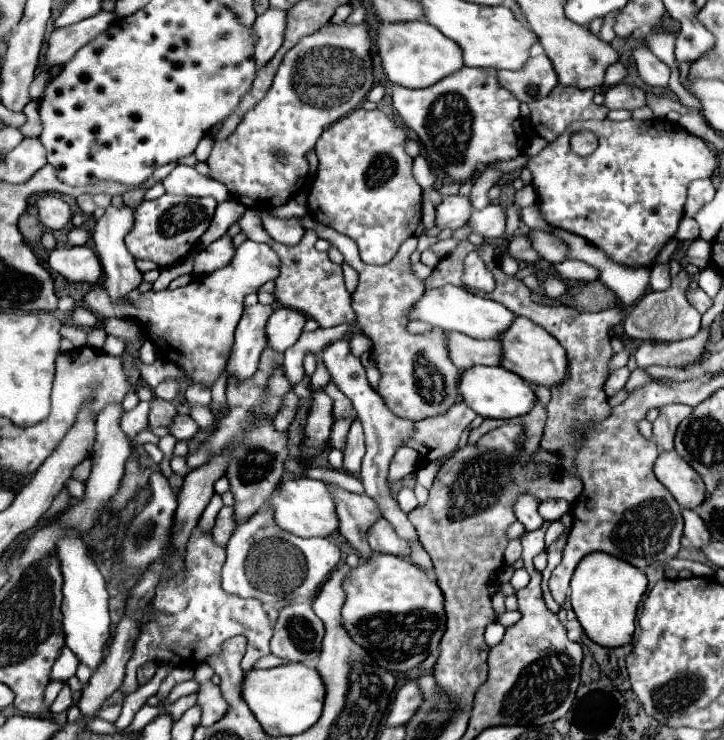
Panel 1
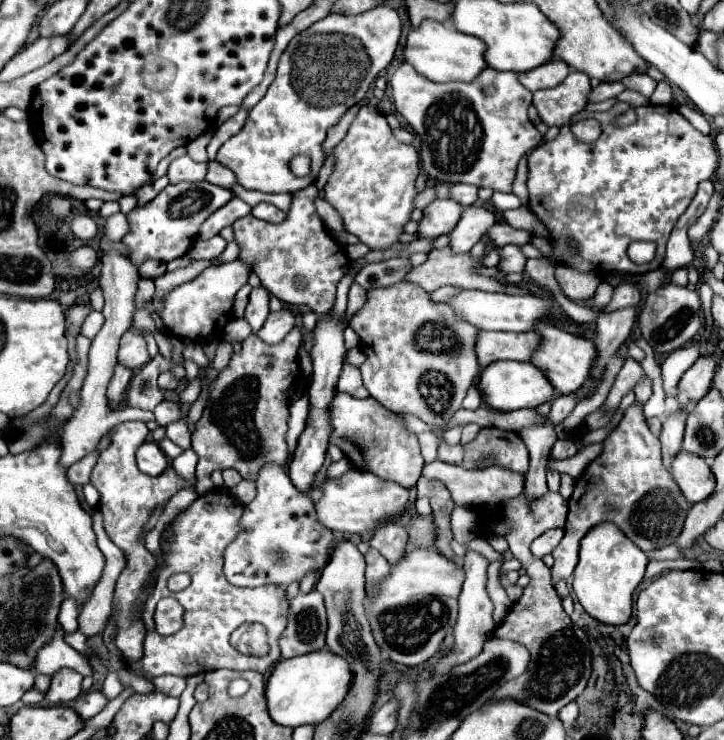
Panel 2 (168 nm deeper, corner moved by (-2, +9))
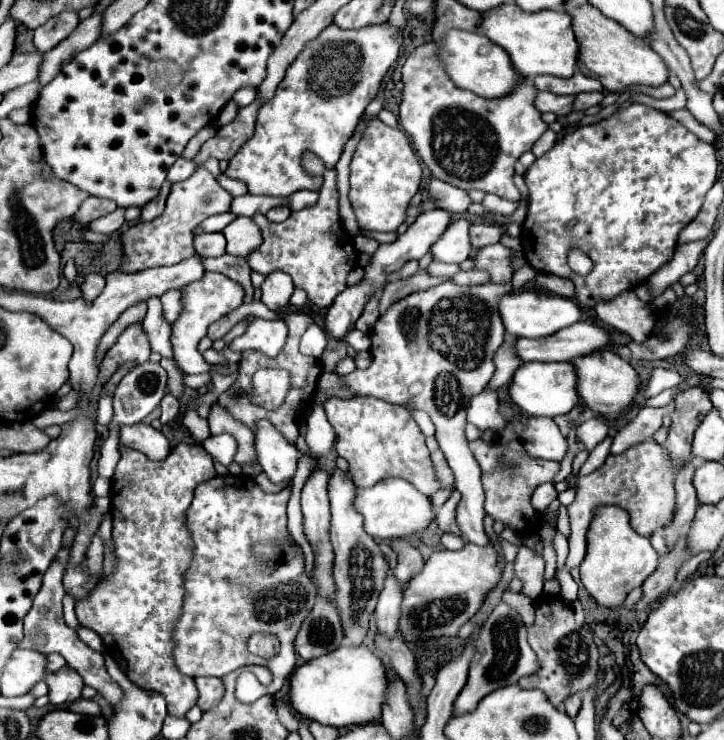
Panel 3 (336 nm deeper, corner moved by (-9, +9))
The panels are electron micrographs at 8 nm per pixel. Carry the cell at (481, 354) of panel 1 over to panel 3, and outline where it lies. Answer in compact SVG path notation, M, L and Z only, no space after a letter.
M580 321L546 339L518 339L516 351L524 361L554 363L602 351L610 345L610 341L612 335L608 329L590 321Z

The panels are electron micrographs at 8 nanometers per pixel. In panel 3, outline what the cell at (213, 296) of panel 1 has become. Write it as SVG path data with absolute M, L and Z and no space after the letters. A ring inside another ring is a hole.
M208 271L200 281L186 285L182 291L184 291L184 309L182 309L182 315L178 317L178 321L172 325L172 337L170 337L172 349L174 349L174 361L187 375L218 371L218 367L204 361L202 353L198 351L198 343L206 335L208 327L214 321L222 319L224 315L228 315L230 311L234 311L236 307L242 305L244 289L236 281L232 281L230 277L226 277L222 273L210 273ZM186 361L188 361L188 367L184 365Z

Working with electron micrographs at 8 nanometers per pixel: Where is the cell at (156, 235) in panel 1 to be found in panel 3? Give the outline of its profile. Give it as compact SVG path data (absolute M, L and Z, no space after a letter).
M200 165L190 179L172 185L172 191L166 201L166 211L158 219L154 219L150 223L138 221L138 223L130 225L128 231L124 231L122 239L124 239L126 263L120 265L120 271L138 273L138 271L144 271L150 267L176 265L176 263L196 255L194 245L192 245L194 227L198 227L210 215L228 211L232 199L234 197L226 189L220 187L220 183L210 175L210 171Z

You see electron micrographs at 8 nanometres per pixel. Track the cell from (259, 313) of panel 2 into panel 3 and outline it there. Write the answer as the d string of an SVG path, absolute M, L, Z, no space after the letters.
M274 271L274 275L268 275L262 283L262 303L268 305L268 309L278 311L282 305L288 305L292 291L294 285L290 275L284 271Z

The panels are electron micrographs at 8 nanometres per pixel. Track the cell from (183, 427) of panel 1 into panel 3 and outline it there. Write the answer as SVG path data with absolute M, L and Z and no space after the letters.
M166 393L162 403L160 403L160 409L162 409L162 415L160 415L160 421L162 425L166 425L168 421L176 419L178 413L180 413L180 401L172 395L172 393Z

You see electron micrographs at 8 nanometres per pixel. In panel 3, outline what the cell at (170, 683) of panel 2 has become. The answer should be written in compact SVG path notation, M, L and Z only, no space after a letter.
M181 442L171 449L171 454L161 462L150 461L146 459L142 453L138 451L132 451L132 449L124 449L120 447L122 451L122 459L118 461L116 465L116 473L114 473L114 481L112 481L112 515L114 515L114 529L112 529L112 537L116 541L116 553L118 553L118 569L114 575L110 577L104 577L100 581L100 585L90 593L88 599L84 601L76 601L76 617L80 621L80 625L84 627L90 627L92 631L96 631L102 641L104 641L104 647L106 651L116 659L118 667L122 669L122 673L126 673L126 677L140 689L146 689L146 691L154 691L154 693L160 693L164 695L170 711L168 715L174 715L174 717L184 717L194 705L196 705L196 699L198 699L198 691L196 691L196 685L194 685L194 679L190 679L188 675L180 675L176 663L174 663L174 629L176 629L176 623L182 615L182 599L184 599L184 591L182 591L182 575L188 571L190 567L190 559L194 555L194 543L190 543L190 531L186 527L186 509L190 507L192 503L192 497L194 497L194 489L198 483L206 481L206 479L212 479L216 477L216 471L214 471L214 463L212 463L212 457L206 453L206 449L198 443L185 443Z

